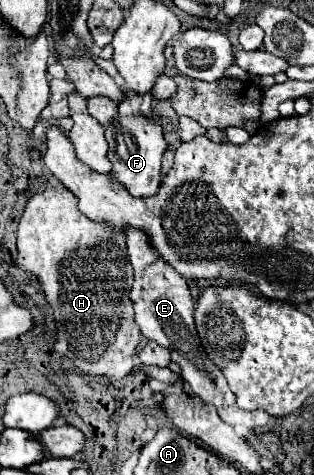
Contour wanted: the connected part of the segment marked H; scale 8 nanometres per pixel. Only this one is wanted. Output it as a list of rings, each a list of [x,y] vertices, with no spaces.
[[[56,181],[54,185],[44,185],[44,191],[38,191],[34,193],[26,207],[24,207],[24,215],[20,219],[20,225],[18,225],[18,263],[24,271],[32,273],[40,283],[42,283],[42,289],[54,309],[54,319],[56,319],[56,325],[58,325],[58,337],[56,337],[56,343],[54,343],[54,351],[68,357],[80,371],[84,373],[92,373],[92,375],[108,375],[112,379],[122,379],[126,377],[132,367],[134,367],[134,359],[136,359],[136,345],[140,341],[140,331],[138,331],[138,325],[134,321],[134,301],[128,297],[128,291],[130,291],[130,283],[132,283],[132,271],[130,271],[130,263],[128,263],[128,247],[126,247],[126,235],[122,235],[124,231],[108,225],[108,223],[102,223],[102,221],[92,221],[88,219],[80,209],[78,209],[78,199],[76,195],[66,189],[60,181]]]

